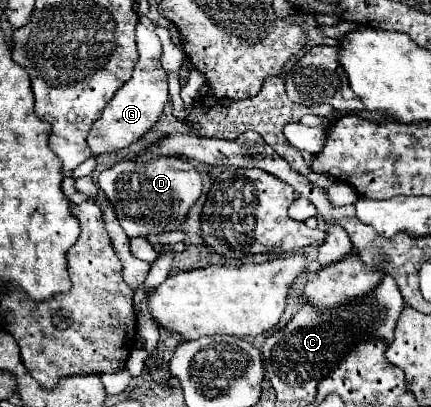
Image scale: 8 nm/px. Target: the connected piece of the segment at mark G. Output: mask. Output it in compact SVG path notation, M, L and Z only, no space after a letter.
M149 26L137 30L137 50L139 50L139 60L133 68L131 80L117 90L113 100L103 110L103 116L93 124L89 132L87 142L93 156L111 154L135 144L157 122L169 100L169 80L159 80L157 58L153 64L153 56L149 56Z

